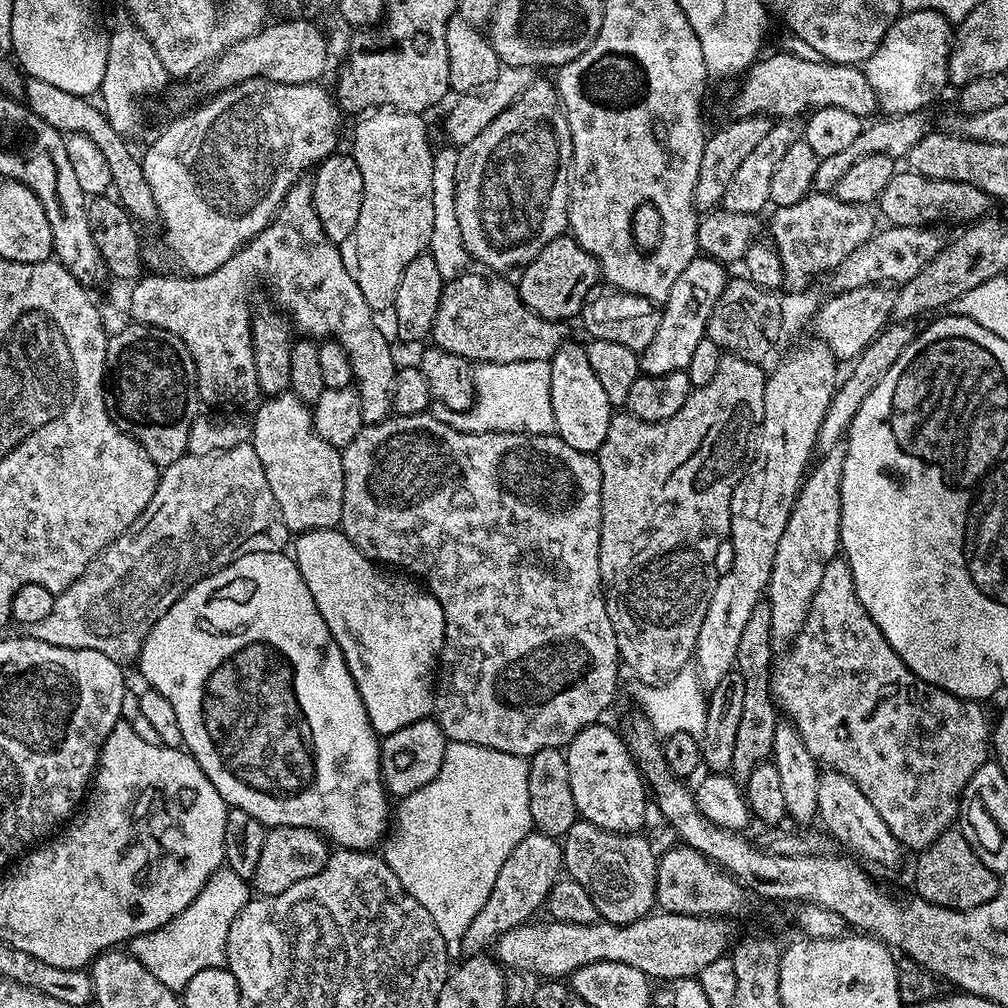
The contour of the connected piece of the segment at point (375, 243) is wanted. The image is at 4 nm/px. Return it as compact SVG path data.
M376 110L357 119L360 121L352 136L350 154L358 162L358 170L362 170L364 197L362 214L358 214L358 226L354 228L354 234L339 245L339 250L342 262L346 262L346 270L350 270L350 278L358 282L362 298L366 298L376 314L387 313L393 307L403 271L427 249L431 228L434 226L434 150L428 141L428 128L424 125L424 119L423 115L415 112Z

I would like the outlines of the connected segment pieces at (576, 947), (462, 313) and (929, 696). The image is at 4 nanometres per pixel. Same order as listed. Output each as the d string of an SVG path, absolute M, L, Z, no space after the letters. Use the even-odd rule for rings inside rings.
M661 911L660 916L649 914L629 924L536 924L529 922L499 936L494 944L495 959L505 969L521 968L524 972L537 972L540 978L568 978L582 966L594 962L618 962L642 970L649 978L660 980L687 980L699 977L700 971L710 962L721 959L724 952L724 932L712 918L703 915L683 915L679 912Z
M468 270L443 285L430 333L431 343L464 360L482 364L551 361L554 353L566 342L565 325L559 320L542 318L528 309L520 300L515 283L507 284L504 278L487 280L479 276L484 274L476 272Z
M835 558L826 564L822 573L822 580L813 596L808 616L805 618L800 632L791 641L790 647L792 649L781 660L779 657L778 663L771 673L771 693L775 703L781 709L784 707L788 711L787 719L795 725L813 758L817 762L824 759L826 763L830 764L828 766L831 766L835 771L848 776L861 790L862 794L870 800L874 810L881 816L882 821L886 822L886 826L892 831L894 838L904 848L916 848L915 850L927 848L939 836L943 836L945 832L949 831L951 824L948 823L951 820L953 823L957 819L957 801L961 799L968 780L980 769L981 764L985 763L987 756L984 755L987 752L989 755L990 728L984 725L984 712L980 709L983 707L976 702L965 702L960 697L952 695L951 692L945 692L943 688L937 688L936 685L919 679L908 669L904 657L897 654L890 646L890 642L882 634L882 630L872 620L872 615L862 606L852 581L852 571L847 560L843 558Z

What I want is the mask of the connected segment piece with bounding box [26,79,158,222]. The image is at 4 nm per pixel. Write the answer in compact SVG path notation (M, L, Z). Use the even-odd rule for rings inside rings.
M29 79L26 86L26 103L30 111L38 114L42 122L54 126L62 134L75 134L90 138L102 154L106 154L106 162L110 162L110 178L112 188L118 193L118 199L124 205L125 210L131 214L137 222L143 220L155 221L158 216L154 193L150 190L150 182L146 182L144 165L141 157L132 153L129 141L104 117L99 107L92 105L93 101L86 96L78 94L66 94L66 90L58 90L58 86L50 86L50 82Z

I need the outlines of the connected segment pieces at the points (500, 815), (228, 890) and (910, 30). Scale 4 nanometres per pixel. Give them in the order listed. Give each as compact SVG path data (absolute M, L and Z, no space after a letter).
M457 740L445 743L440 769L426 786L414 790L395 805L386 839L382 844L384 861L394 870L398 882L434 918L438 934L449 946L463 941L470 922L490 898L494 878L502 870L502 862L510 858L510 850L533 831L528 801L528 760L502 750Z
M222 866L209 878L206 886L198 894L198 898L178 918L166 922L158 930L150 930L146 934L134 937L130 942L132 956L162 986L173 990L182 990L201 970L211 968L223 968L228 962L228 939L230 938L230 926L234 918L248 904L250 899L249 881L234 874L228 867Z
M918 10L914 12L901 13L898 16L894 23L891 24L890 29L887 30L886 34L883 36L882 42L879 44L878 49L875 50L874 54L870 59L866 60L864 63L864 73L869 84L869 89L873 94L875 103L884 110L884 114L891 115L900 115L906 114L921 109L927 109L929 106L928 103L939 94L943 88L946 88L947 77L948 77L948 52L952 48L952 37L954 35L954 28L949 20L943 16L942 13L936 13L934 10Z

